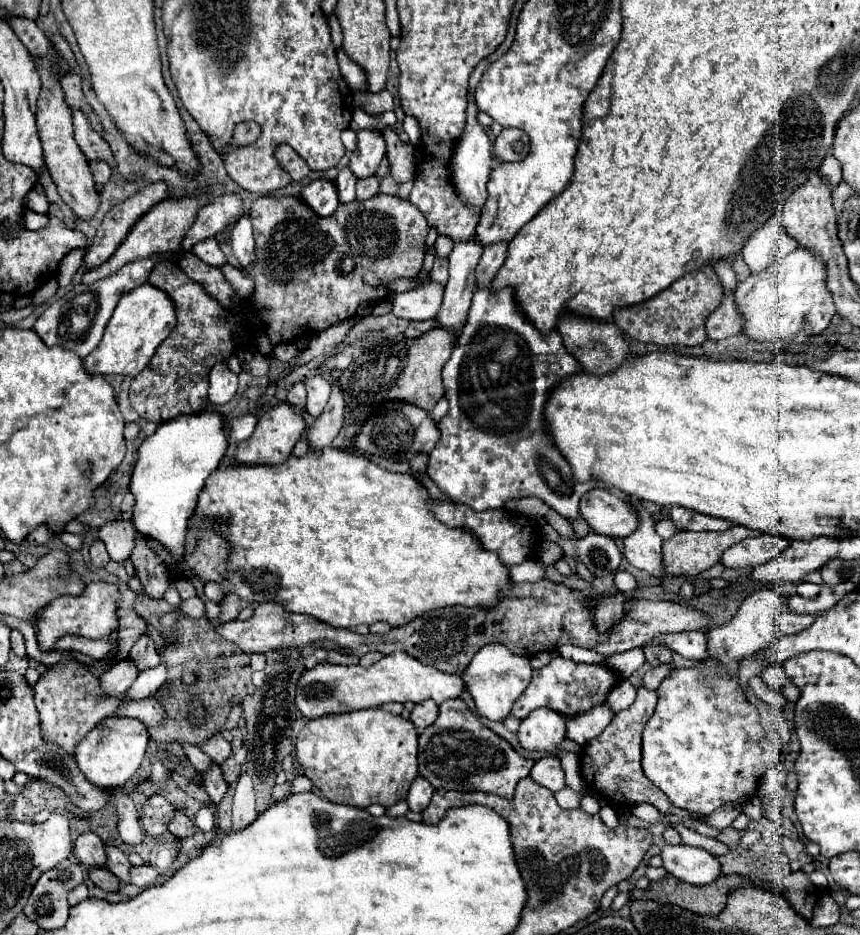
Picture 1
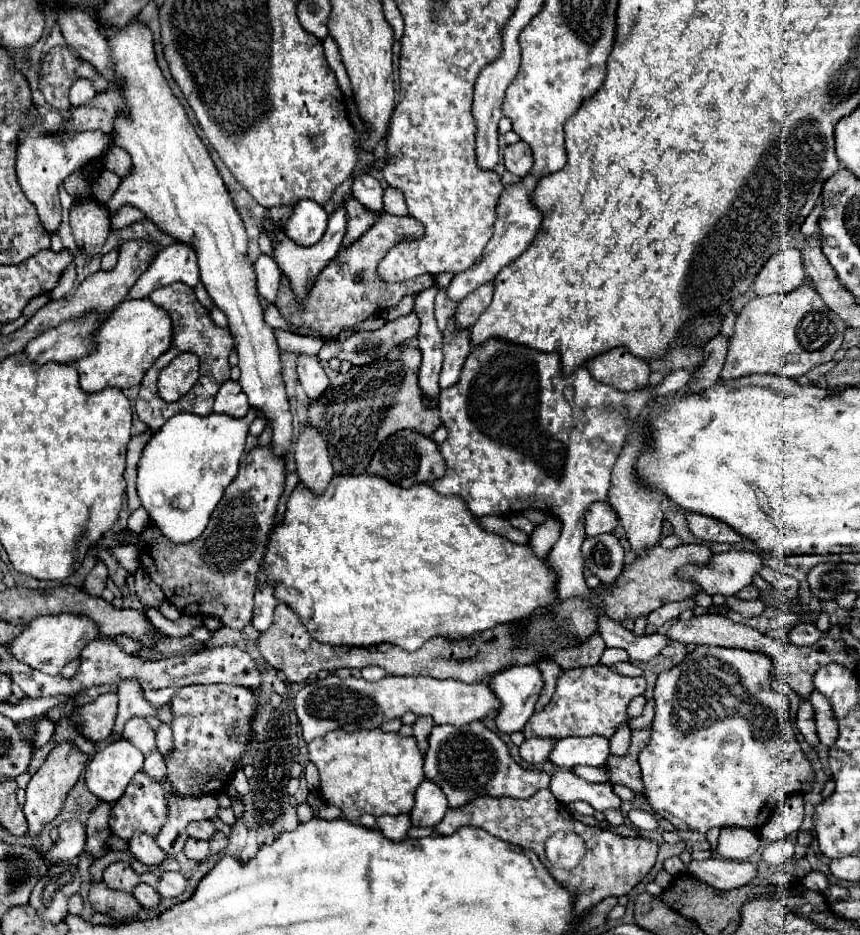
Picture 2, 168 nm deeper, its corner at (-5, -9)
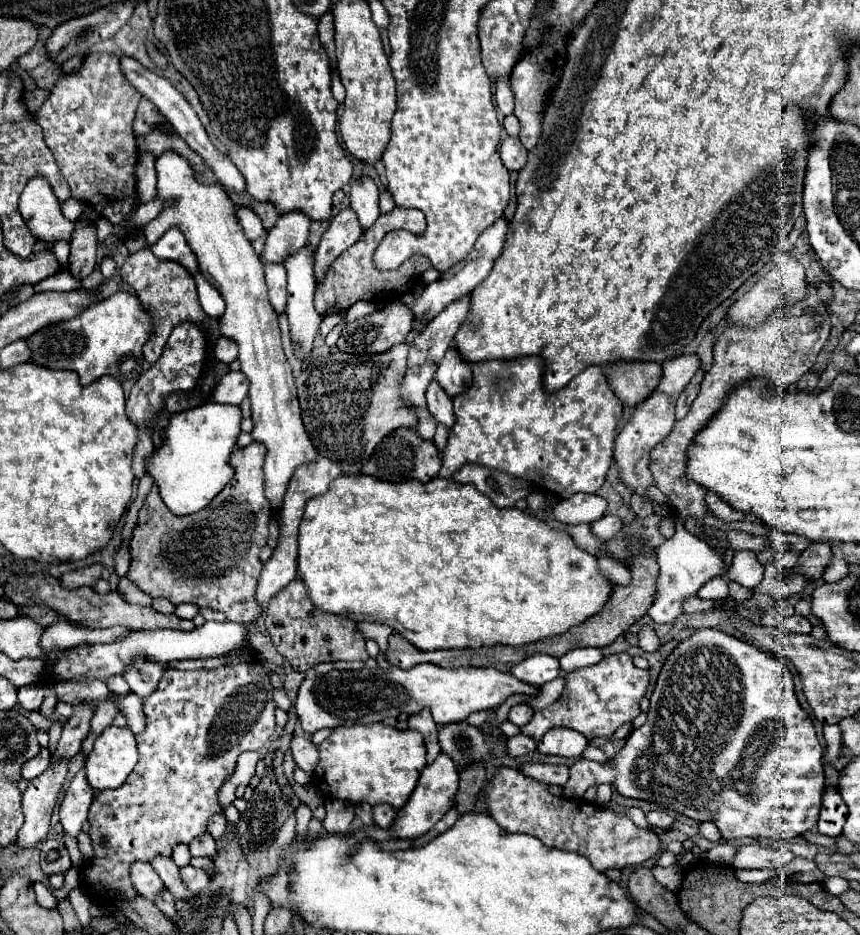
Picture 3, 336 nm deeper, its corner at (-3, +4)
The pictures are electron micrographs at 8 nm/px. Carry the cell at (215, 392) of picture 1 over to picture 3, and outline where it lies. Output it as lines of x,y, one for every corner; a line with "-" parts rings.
228,371
214,391
216,403
240,405
248,395
248,379
242,371

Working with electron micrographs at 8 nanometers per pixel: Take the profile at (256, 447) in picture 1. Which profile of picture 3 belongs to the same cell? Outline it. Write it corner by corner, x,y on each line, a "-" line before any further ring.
256,441
244,449
232,451
228,463
234,469
234,479
214,497
210,507
204,507
202,511
188,517
176,517
164,505
158,487
152,485
138,513
138,523
132,533
132,541
130,541
132,563
130,563
128,579
134,581
140,587
140,591
148,593
150,597
164,597
174,605
194,603
198,607
210,607
222,611
226,619
234,623
258,621
262,615
260,605
256,603
256,585
262,571
258,553
266,545
268,525
272,519
268,501
264,499
264,471
262,471
264,457
266,457
266,447

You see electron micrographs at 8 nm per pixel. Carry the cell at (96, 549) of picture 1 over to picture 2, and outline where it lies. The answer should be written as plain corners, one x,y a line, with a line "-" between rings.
98,560
96,566
92,568
92,572
86,576
84,590
88,590
92,596
100,596
106,586
106,578
108,578
108,568
102,560

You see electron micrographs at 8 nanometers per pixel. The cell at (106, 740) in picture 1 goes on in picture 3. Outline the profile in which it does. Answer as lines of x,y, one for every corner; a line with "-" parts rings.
106,727
86,759
86,777
92,789
118,789
138,763
134,733
126,727

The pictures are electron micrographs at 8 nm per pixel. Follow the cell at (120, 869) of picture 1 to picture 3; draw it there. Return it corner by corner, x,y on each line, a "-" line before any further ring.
162,891
160,897
156,897
156,907
168,917
168,919
178,919
178,909
176,909
176,901
174,901
174,895
170,891

